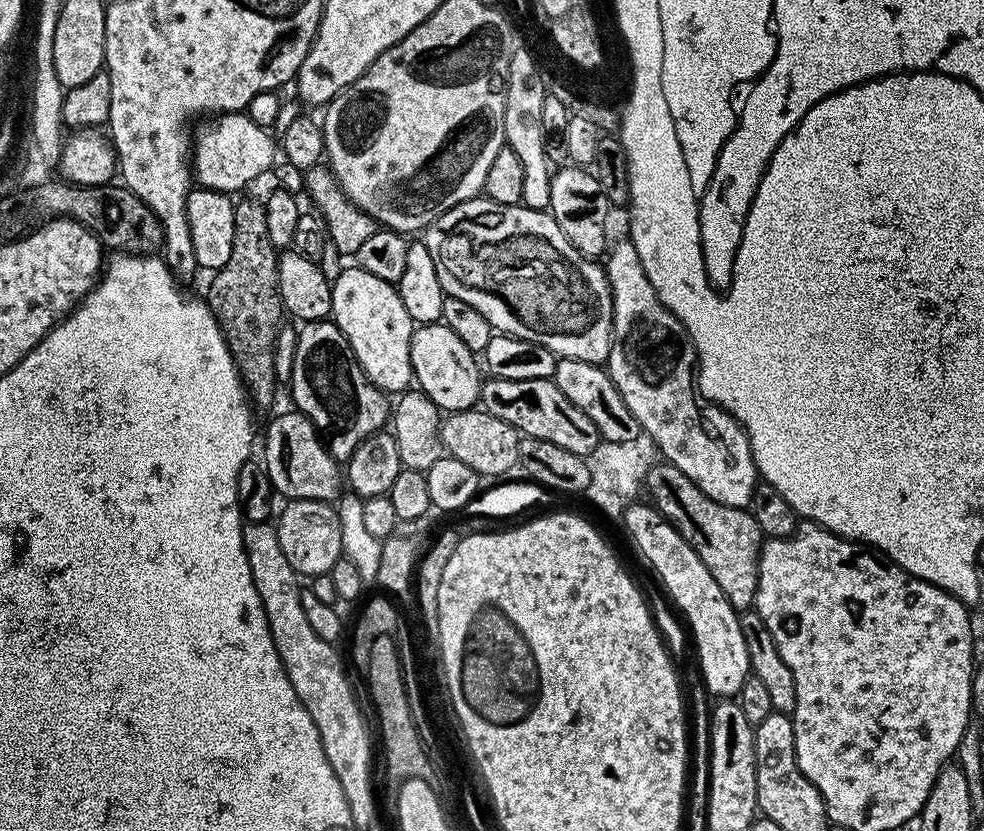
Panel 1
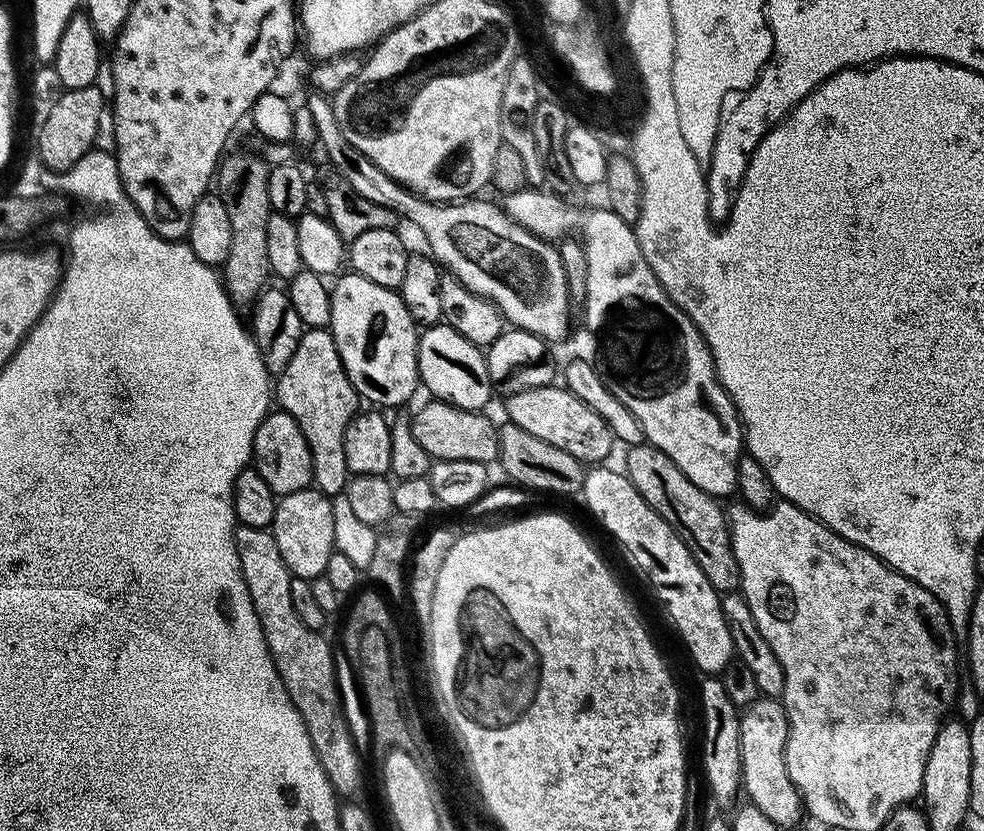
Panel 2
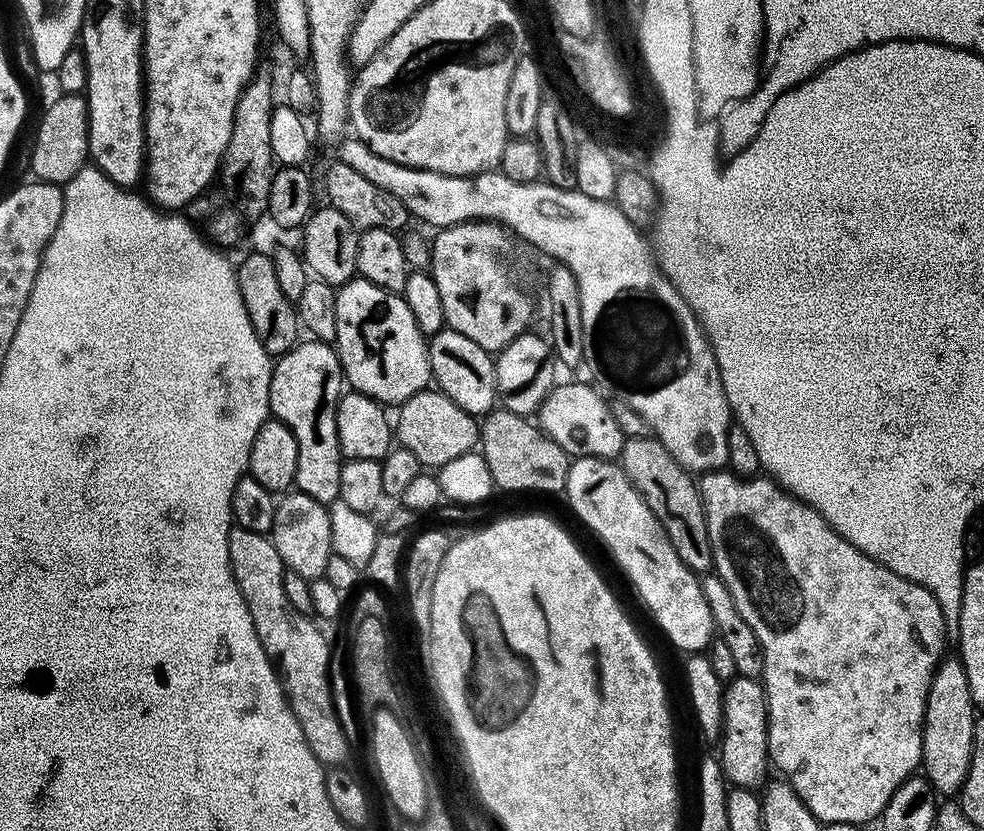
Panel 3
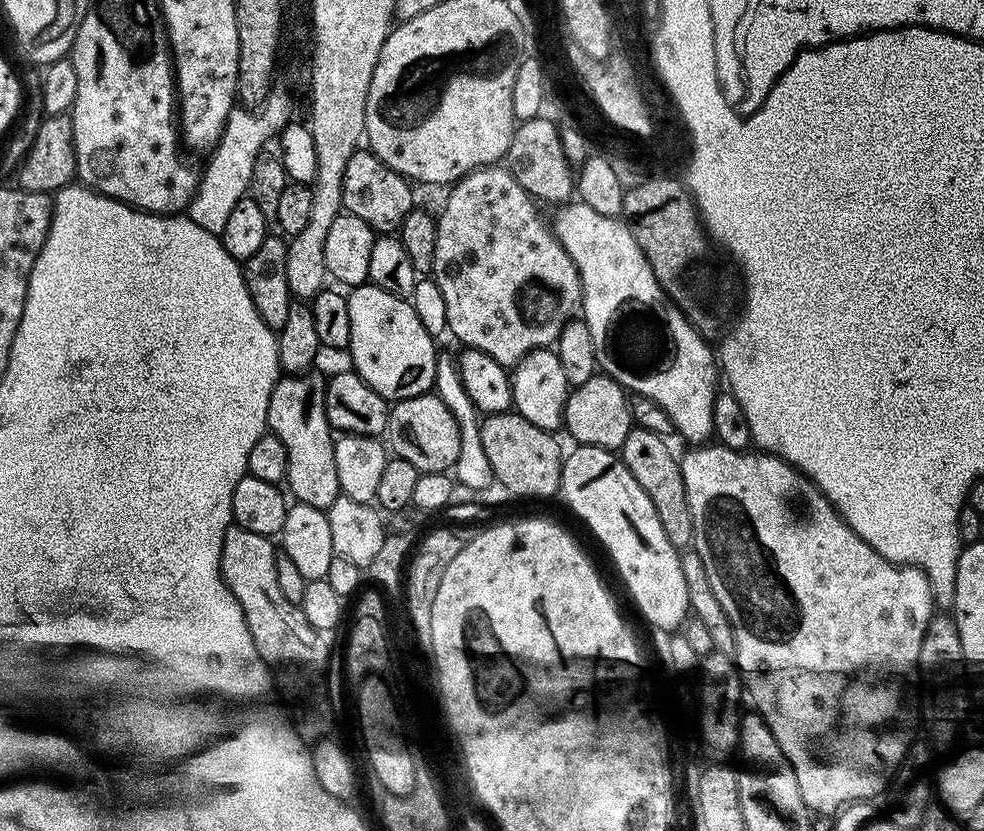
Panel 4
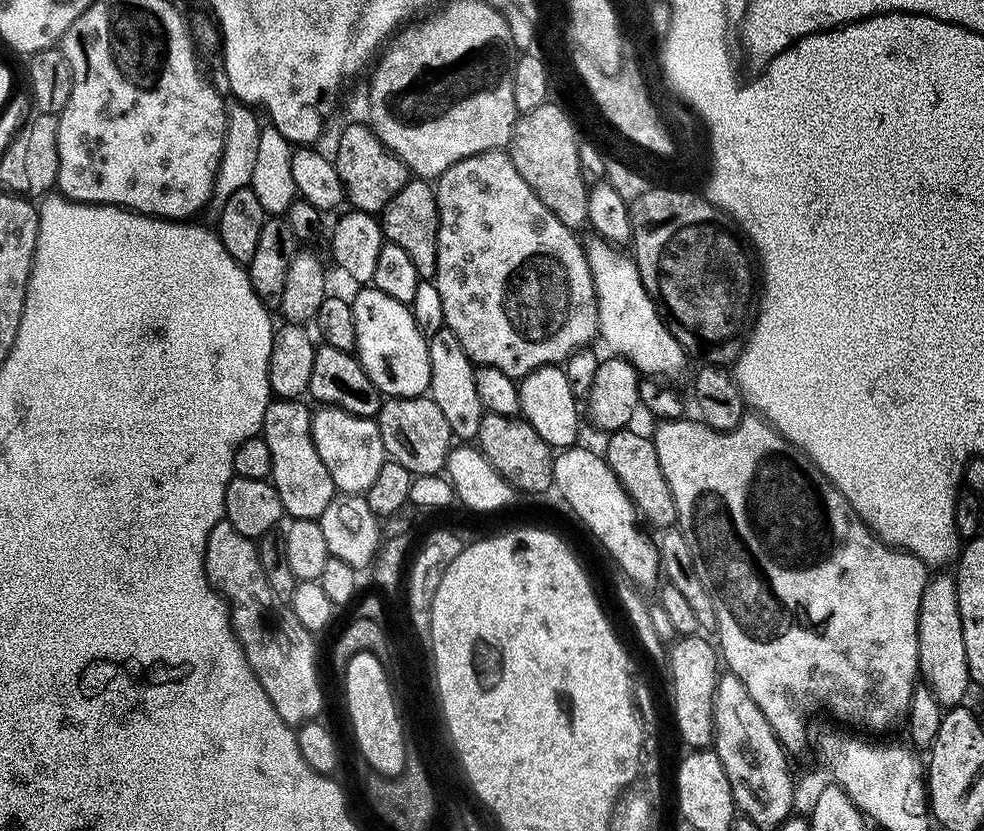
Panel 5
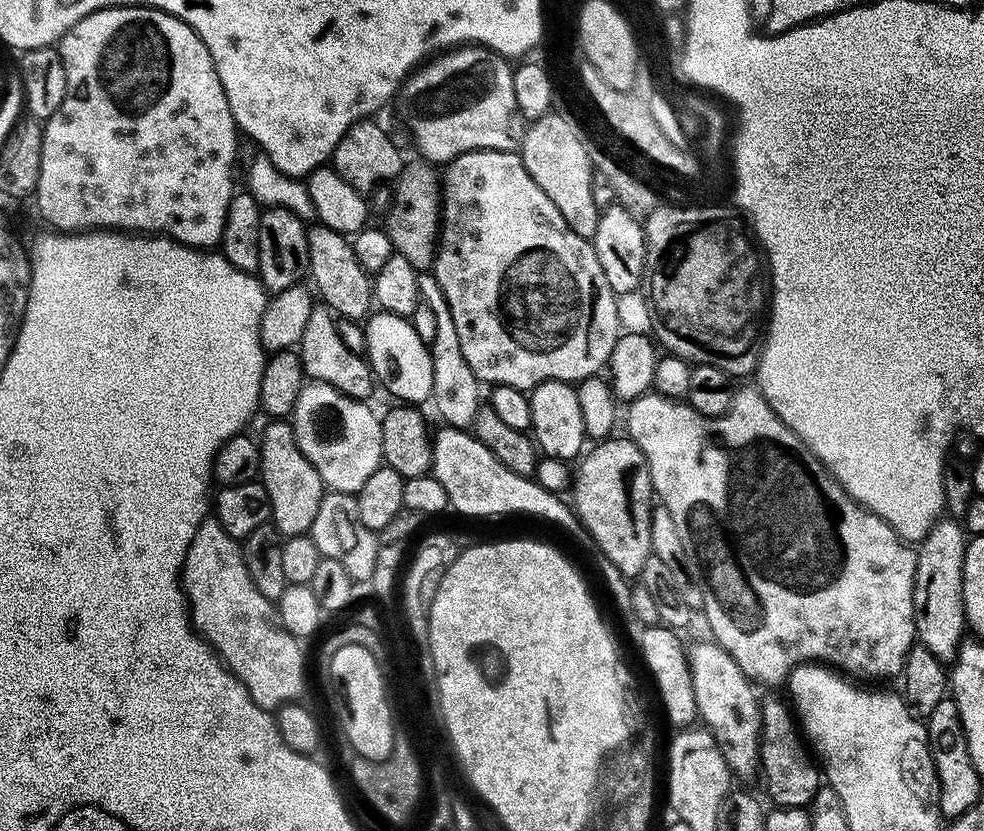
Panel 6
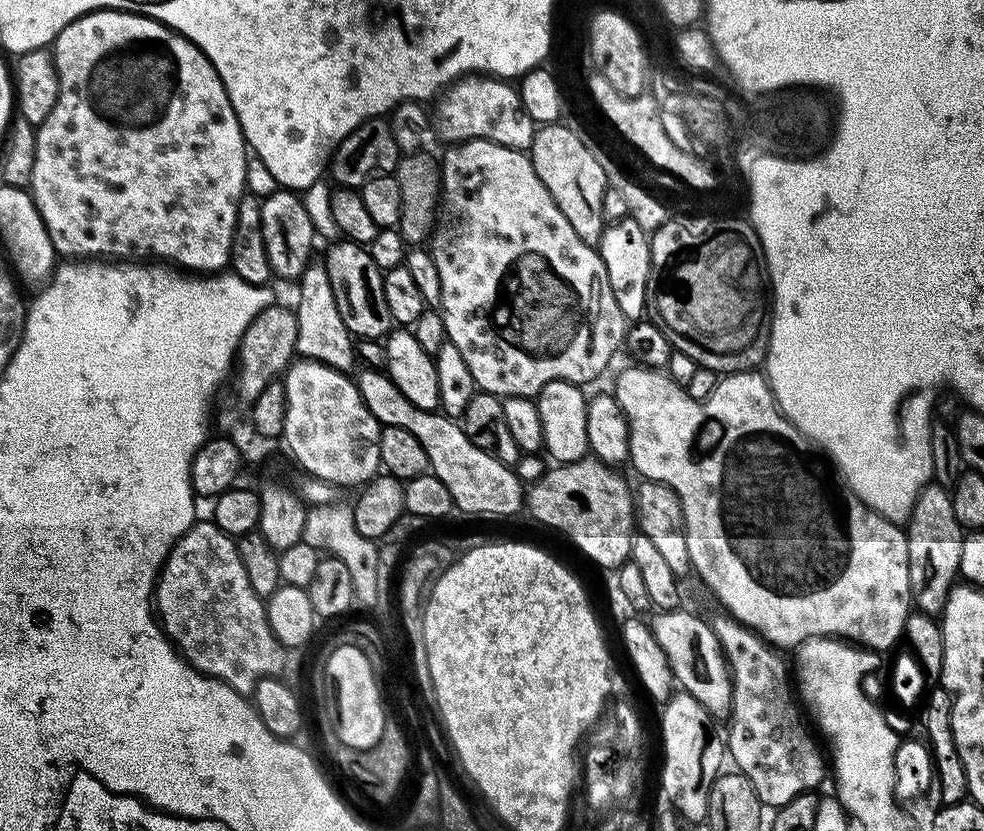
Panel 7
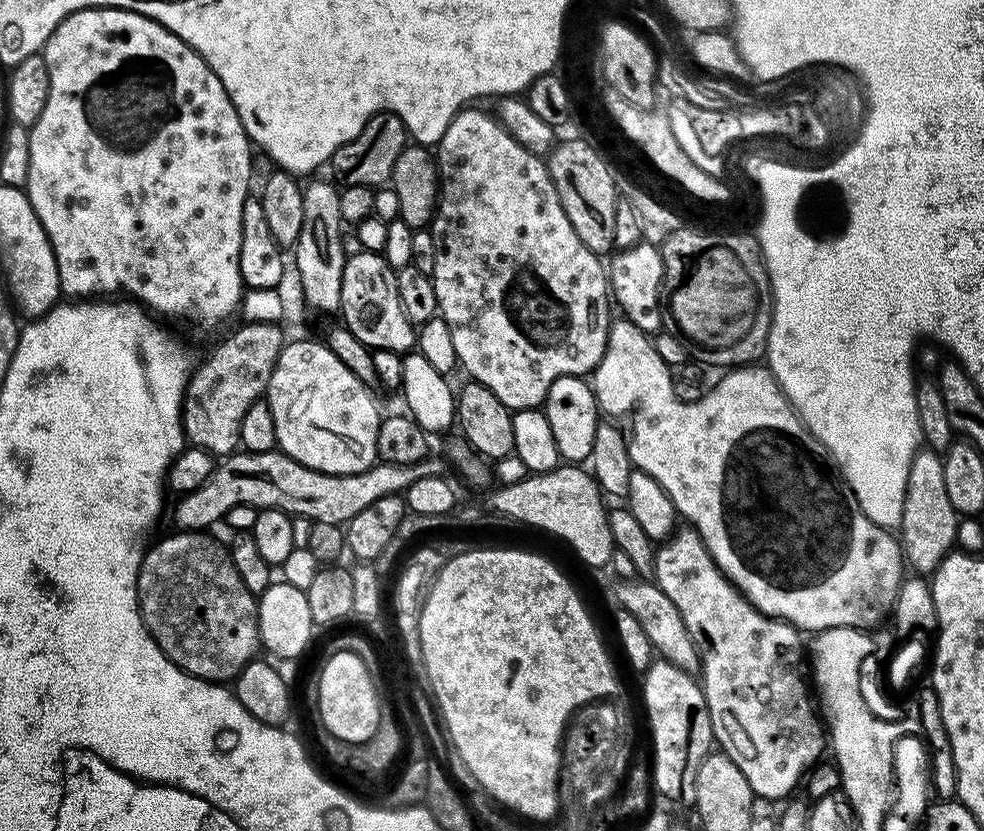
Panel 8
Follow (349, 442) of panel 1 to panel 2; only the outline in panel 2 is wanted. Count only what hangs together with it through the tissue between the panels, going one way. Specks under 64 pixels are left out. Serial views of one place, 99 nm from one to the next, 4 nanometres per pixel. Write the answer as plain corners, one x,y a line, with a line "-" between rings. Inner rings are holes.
310,328
298,342
298,350
290,358
290,366
282,370
275,381
274,396
280,399
279,407
302,430
312,455
314,487
325,496
335,498
347,488
350,473
342,450
344,427
358,411
356,388
350,382
328,328

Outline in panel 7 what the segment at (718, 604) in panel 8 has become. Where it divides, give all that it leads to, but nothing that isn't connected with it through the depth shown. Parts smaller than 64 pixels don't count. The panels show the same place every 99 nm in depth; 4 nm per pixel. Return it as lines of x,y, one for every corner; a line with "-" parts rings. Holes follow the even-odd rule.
719,615
711,617
710,623
724,652
724,658
728,661
728,670
732,673
732,711
727,721
726,752
732,755
732,760
736,763
733,765
748,779
750,786
754,786
760,803
775,810
790,802
790,798
798,798
798,794
819,789
819,784
824,780
824,768
826,772
826,756
825,753
824,756
820,753
815,738
808,733
808,728
800,717
802,708
794,695
789,661
787,664
780,657
783,655
767,640
738,623
734,617

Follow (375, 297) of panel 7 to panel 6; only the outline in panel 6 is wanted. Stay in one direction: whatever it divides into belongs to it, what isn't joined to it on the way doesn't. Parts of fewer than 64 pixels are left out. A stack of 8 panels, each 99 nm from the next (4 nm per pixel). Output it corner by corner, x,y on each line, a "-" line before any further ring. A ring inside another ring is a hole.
319,222
307,225
308,230
308,270
310,280
316,283
315,291
325,305
337,317
345,320
363,321
373,311
372,276
358,262
352,249
352,241
338,230
330,229

